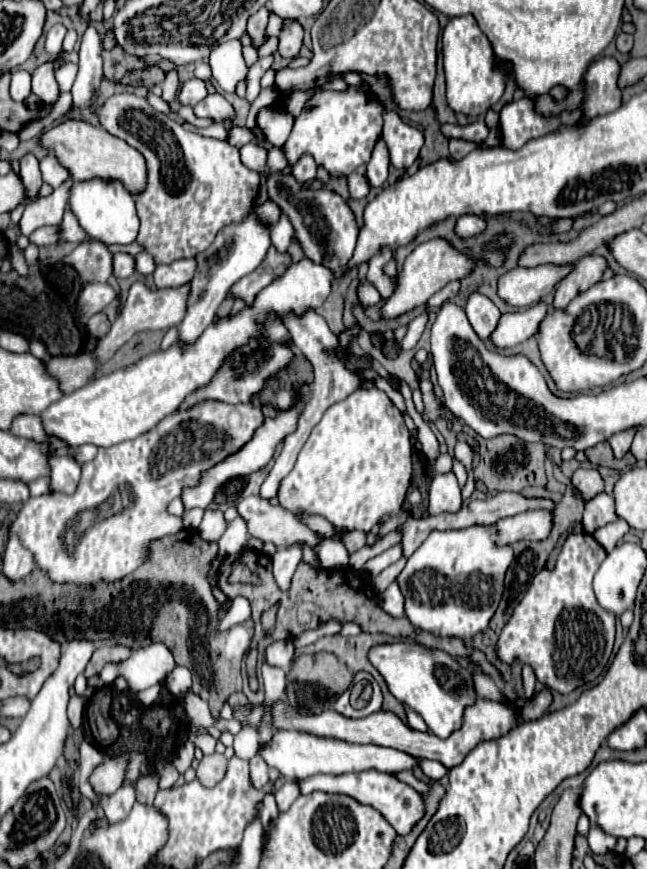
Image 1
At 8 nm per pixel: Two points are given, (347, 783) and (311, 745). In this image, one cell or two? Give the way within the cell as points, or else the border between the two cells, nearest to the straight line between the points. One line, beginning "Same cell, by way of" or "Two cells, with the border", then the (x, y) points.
Two cells, with the border (297, 780), (303, 780), (318, 774), (342, 775), (371, 769), (394, 774)

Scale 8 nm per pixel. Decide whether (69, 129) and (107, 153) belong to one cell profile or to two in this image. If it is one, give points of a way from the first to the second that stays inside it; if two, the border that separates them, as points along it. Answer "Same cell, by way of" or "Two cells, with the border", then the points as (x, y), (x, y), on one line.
Same cell, by way of (105, 155)

